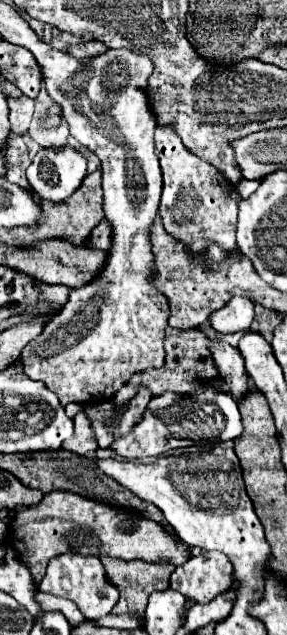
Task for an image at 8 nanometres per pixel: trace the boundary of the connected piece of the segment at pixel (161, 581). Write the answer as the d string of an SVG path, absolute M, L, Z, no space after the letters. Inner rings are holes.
M101 557L109 581L119 589L121 597L113 613L145 611L147 597L153 591L169 589L169 575L175 565L169 563L145 563L141 559L121 561L115 557Z

